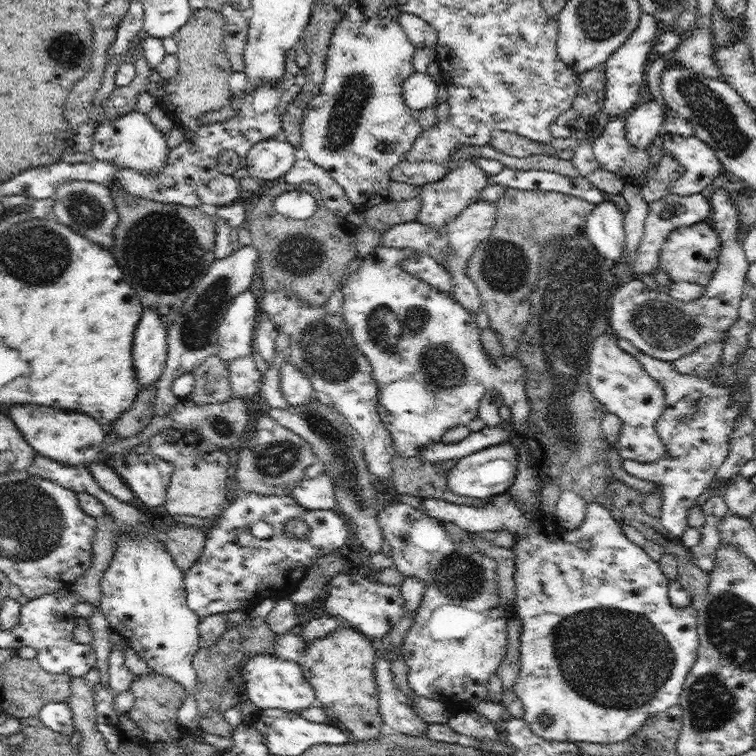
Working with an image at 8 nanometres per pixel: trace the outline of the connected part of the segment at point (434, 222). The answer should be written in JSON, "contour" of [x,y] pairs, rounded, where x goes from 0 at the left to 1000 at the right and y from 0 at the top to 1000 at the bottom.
{"contour":[[[627,210],[612,212],[606,222],[595,225],[587,235],[554,246],[553,258],[558,262],[558,274],[553,279],[550,292],[563,302],[582,307],[595,291],[601,291],[606,283],[611,283],[616,272],[632,266],[635,251],[639,251],[646,242],[647,235],[643,228],[638,222],[632,222]]]}

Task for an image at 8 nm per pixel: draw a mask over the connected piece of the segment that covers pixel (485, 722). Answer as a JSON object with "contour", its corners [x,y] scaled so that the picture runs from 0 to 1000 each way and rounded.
{"contour":[[[615,937],[601,943],[590,955],[604,971],[616,972],[627,978],[646,978],[657,980],[659,968],[649,954],[626,938]]]}

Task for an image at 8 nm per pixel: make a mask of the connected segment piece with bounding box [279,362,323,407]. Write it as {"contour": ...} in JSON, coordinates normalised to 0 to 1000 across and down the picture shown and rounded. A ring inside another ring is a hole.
{"contour":[[[384,479],[373,483],[369,500],[373,525],[384,538],[394,538],[402,533],[418,533],[422,526],[427,526],[415,517],[405,495],[399,495],[399,489],[394,489],[394,484]]]}

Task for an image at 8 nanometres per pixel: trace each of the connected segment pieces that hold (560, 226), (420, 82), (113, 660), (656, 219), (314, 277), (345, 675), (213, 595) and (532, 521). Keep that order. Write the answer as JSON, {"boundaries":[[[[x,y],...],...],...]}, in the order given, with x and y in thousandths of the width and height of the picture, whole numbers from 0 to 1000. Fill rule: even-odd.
{"boundaries":[[[[671,249],[656,269],[656,294],[646,316],[630,329],[618,349],[618,365],[623,368],[634,385],[638,410],[647,419],[647,434],[652,435],[664,455],[665,471],[685,475],[685,458],[702,421],[701,392],[712,372],[716,357],[716,340],[720,323],[728,323],[735,315],[754,312],[771,315],[778,283],[786,271],[776,265],[741,253],[718,253]]],[[[548,95],[532,107],[532,130],[545,149],[578,140],[579,116],[577,111],[578,108],[569,99],[553,95]]],[[[149,835],[146,839],[146,847],[148,857],[144,868],[143,903],[146,910],[156,918],[171,913],[180,894],[165,878],[161,858],[164,858],[164,853],[169,853],[168,848]]],[[[884,255],[881,261],[858,269],[857,283],[853,291],[852,312],[849,312],[847,317],[844,339],[835,356],[839,370],[847,370],[852,362],[860,362],[866,366],[866,361],[872,353],[872,337],[876,332],[876,325],[878,325],[878,320],[881,320],[884,311],[890,304],[903,299],[915,299],[922,294],[930,292],[940,280],[942,271],[929,255],[913,258]]],[[[377,234],[365,237],[358,249],[351,247],[345,257],[337,261],[333,270],[328,269],[328,284],[324,298],[331,304],[332,323],[339,327],[341,337],[341,360],[349,373],[352,386],[361,386],[364,381],[380,381],[409,405],[426,405],[439,393],[439,386],[448,378],[454,368],[456,351],[472,339],[472,323],[468,316],[468,296],[452,287],[437,280],[425,262],[421,245],[415,246],[415,262],[419,267],[419,276],[413,287],[394,291],[370,283],[361,274],[362,263],[369,257],[394,249],[393,245],[377,239]]],[[[458,829],[447,831],[429,844],[415,844],[403,853],[398,886],[418,915],[419,931],[460,964],[464,979],[484,981],[501,976],[507,955],[500,934],[500,905],[495,897],[497,864],[489,844],[467,829]]],[[[315,647],[306,652],[304,663],[298,668],[287,693],[274,700],[274,714],[262,741],[243,761],[246,796],[251,807],[263,816],[317,807],[320,802],[331,810],[332,804],[352,792],[376,792],[384,790],[388,780],[399,770],[413,742],[429,731],[437,731],[455,722],[466,696],[447,675],[439,673],[403,673],[386,655],[349,656],[336,651]],[[385,688],[401,689],[407,693],[405,712],[386,712],[374,696]]],[[[672,648],[667,649],[664,653],[656,655],[655,657],[651,657],[647,664],[640,665],[640,668],[632,668],[632,669],[619,669],[619,668],[607,668],[607,667],[598,667],[598,664],[590,664],[587,661],[579,661],[577,659],[561,659],[558,660],[558,676],[563,677],[563,680],[569,681],[569,684],[574,684],[579,687],[582,690],[599,690],[603,693],[603,696],[608,696],[608,698],[614,698],[614,701],[618,701],[619,705],[648,705],[651,702],[659,702],[659,701],[672,701],[672,704],[680,705],[683,708],[683,720],[677,721],[676,728],[681,733],[683,738],[683,755],[680,755],[680,767],[681,767],[681,788],[680,788],[680,796],[681,796],[681,812],[680,816],[684,816],[688,819],[688,823],[690,823],[690,837],[688,840],[688,890],[685,892],[685,898],[683,898],[683,903],[680,905],[680,917],[685,919],[685,923],[690,927],[690,934],[693,935],[693,947],[692,951],[701,959],[702,968],[706,968],[706,972],[714,974],[716,976],[722,976],[724,979],[735,979],[735,980],[754,980],[759,983],[759,980],[767,980],[767,981],[778,981],[778,983],[808,983],[815,984],[817,981],[823,983],[825,980],[829,980],[835,976],[836,972],[839,972],[844,966],[847,966],[847,962],[849,962],[849,958],[857,952],[857,948],[873,943],[876,940],[884,939],[886,935],[897,931],[897,927],[899,926],[899,919],[907,899],[907,893],[913,889],[913,885],[915,885],[915,880],[918,880],[918,876],[921,876],[921,869],[923,868],[923,856],[926,854],[925,849],[925,841],[922,839],[922,807],[915,803],[914,800],[910,800],[907,803],[896,803],[889,800],[886,796],[885,783],[884,783],[884,771],[886,767],[884,767],[884,763],[873,754],[872,751],[872,742],[862,741],[854,730],[852,730],[852,726],[841,720],[837,720],[828,712],[825,704],[823,704],[823,687],[820,683],[813,681],[812,677],[808,675],[804,675],[799,672],[799,669],[795,669],[794,667],[786,665],[780,669],[779,679],[775,680],[778,685],[775,685],[771,692],[767,694],[767,697],[759,700],[759,701],[751,701],[746,698],[734,684],[730,684],[725,676],[717,673],[717,669],[712,671],[712,676],[709,673],[704,673],[704,676],[696,676],[683,660],[677,659],[677,655],[672,652]],[[767,714],[782,714],[783,725],[780,728],[767,728],[767,722],[765,722],[765,717]],[[717,944],[722,944],[722,947],[728,948],[728,952],[730,952],[730,956],[728,959],[720,960],[717,963],[717,958],[714,958],[714,952],[712,951],[712,947],[717,947]]]]}

